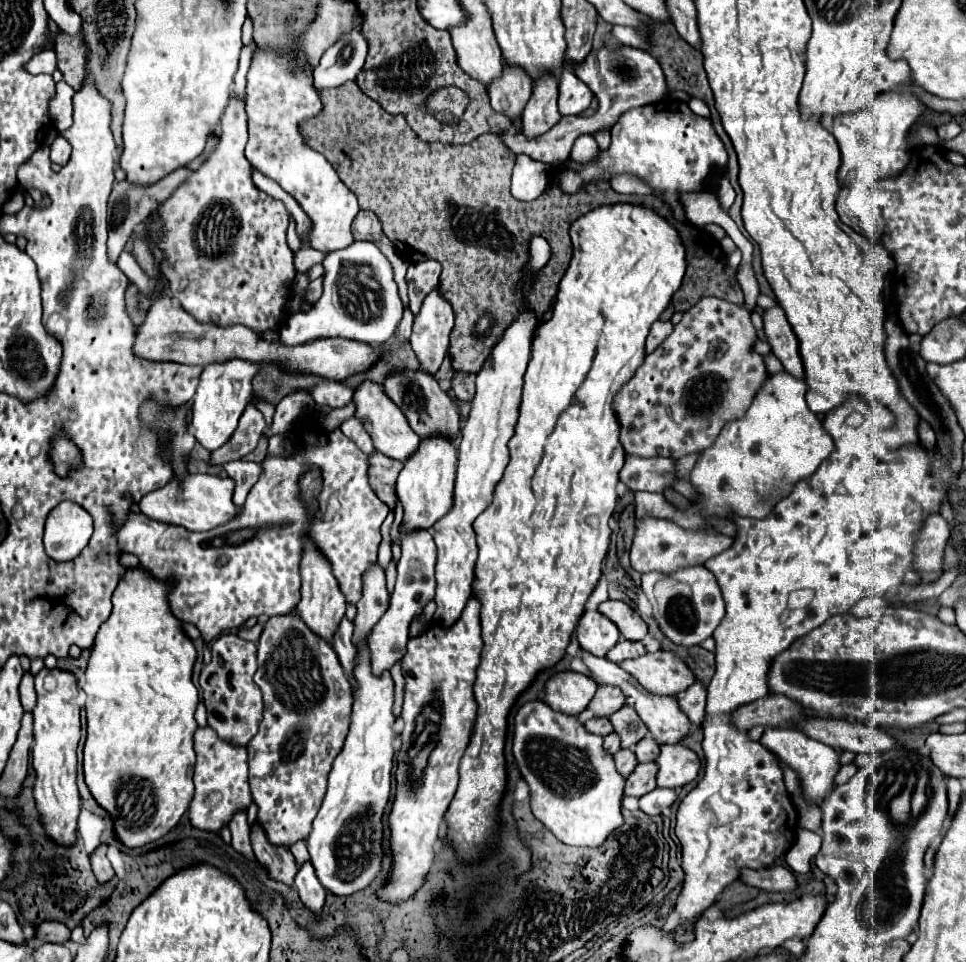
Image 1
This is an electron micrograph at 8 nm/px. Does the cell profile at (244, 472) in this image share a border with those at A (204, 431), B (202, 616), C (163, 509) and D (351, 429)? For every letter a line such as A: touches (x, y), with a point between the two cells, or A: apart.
A: apart
B: touches (253, 486)
C: touches (232, 492)
D: apart

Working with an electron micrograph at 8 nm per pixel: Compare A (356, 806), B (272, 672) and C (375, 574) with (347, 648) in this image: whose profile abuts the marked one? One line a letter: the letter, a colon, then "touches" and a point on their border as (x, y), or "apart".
A: touches (354, 666)
B: touches (340, 665)
C: touches (352, 635)

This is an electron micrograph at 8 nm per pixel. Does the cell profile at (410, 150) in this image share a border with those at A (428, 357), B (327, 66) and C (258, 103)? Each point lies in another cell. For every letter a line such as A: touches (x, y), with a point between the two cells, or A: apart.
A: touches (453, 315)
B: touches (335, 86)
C: touches (324, 155)

